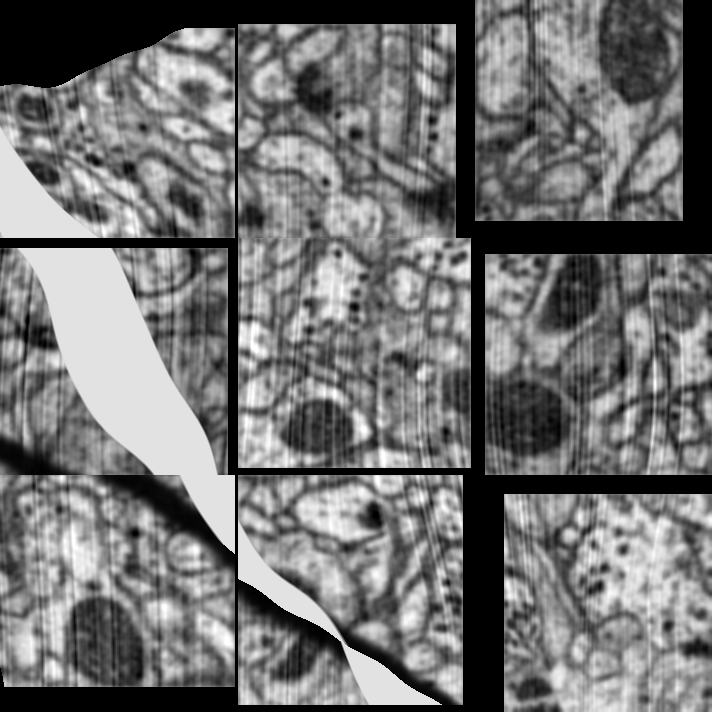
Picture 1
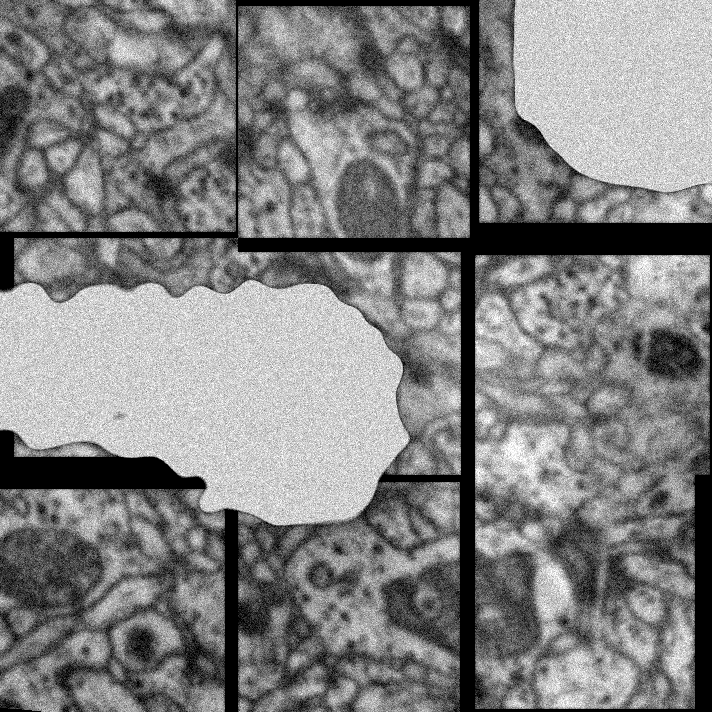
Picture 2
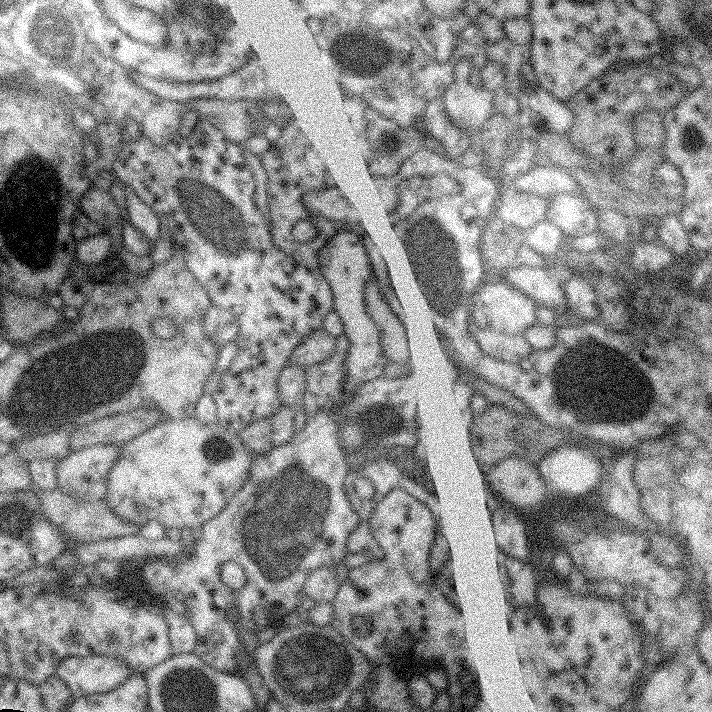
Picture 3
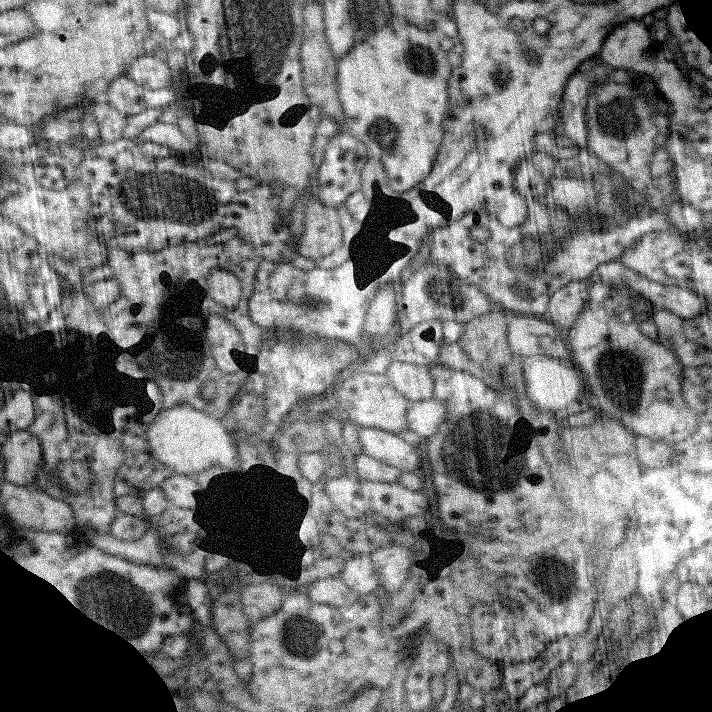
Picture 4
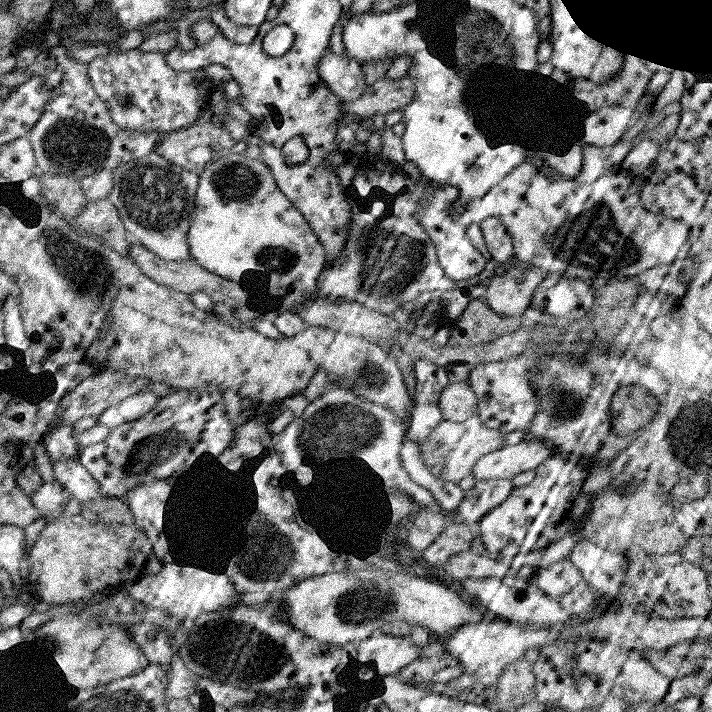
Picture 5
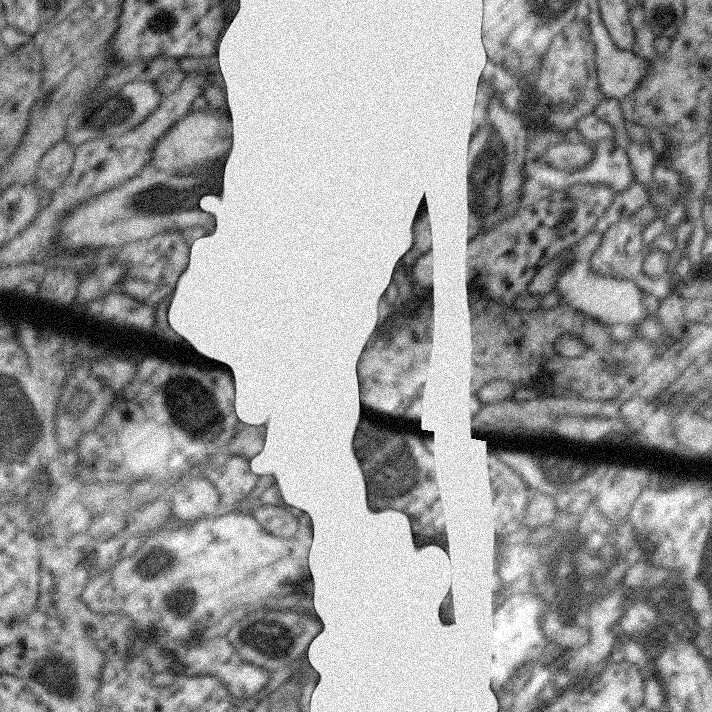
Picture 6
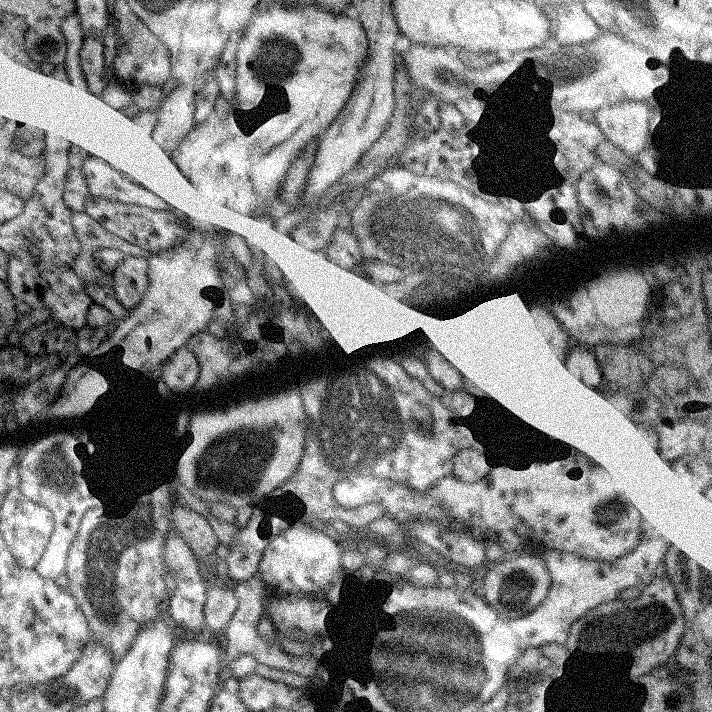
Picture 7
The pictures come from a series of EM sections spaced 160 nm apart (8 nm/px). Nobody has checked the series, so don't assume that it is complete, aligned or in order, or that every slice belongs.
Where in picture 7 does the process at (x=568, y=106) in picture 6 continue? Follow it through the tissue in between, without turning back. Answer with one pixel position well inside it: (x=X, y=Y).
(x=139, y=59)

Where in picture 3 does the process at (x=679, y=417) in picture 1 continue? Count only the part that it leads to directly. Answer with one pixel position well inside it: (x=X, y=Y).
(x=512, y=580)

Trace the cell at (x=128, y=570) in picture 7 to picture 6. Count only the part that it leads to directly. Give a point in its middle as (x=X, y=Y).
(x=696, y=513)

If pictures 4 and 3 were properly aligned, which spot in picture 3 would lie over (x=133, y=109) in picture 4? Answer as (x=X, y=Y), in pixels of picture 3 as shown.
(x=107, y=224)

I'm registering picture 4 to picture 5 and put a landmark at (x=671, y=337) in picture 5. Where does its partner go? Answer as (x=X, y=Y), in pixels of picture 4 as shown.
(x=605, y=496)

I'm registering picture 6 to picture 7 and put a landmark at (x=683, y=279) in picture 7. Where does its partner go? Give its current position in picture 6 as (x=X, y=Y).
(x=66, y=459)

